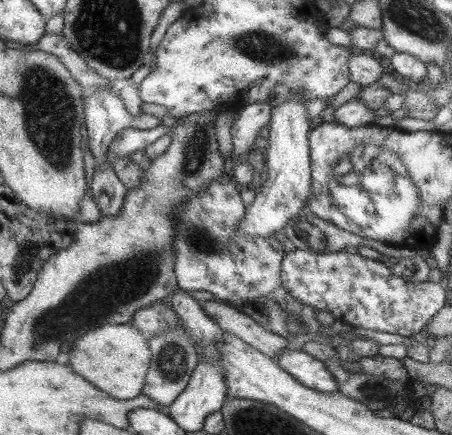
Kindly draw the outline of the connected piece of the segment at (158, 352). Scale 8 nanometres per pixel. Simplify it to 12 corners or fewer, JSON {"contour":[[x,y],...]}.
{"contour":[[180,327],[149,338],[141,393],[167,407],[199,358]]}

